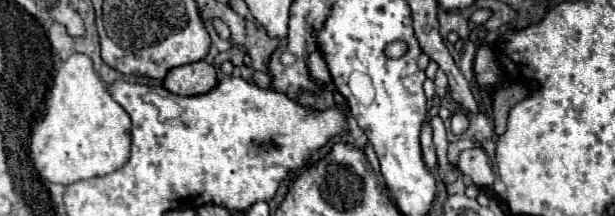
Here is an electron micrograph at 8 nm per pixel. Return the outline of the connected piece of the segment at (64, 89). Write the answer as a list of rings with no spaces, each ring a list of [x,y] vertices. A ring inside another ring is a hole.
[[[73,53],[57,71],[45,115],[35,121],[31,131],[29,151],[37,173],[61,185],[109,175],[129,161],[129,145],[131,119],[127,111],[109,95],[91,57]]]

